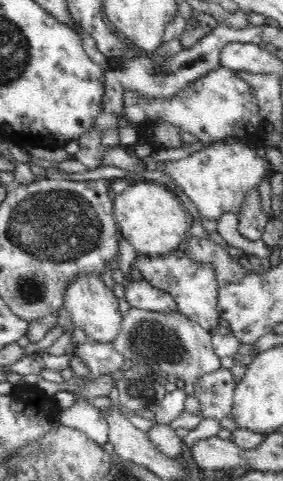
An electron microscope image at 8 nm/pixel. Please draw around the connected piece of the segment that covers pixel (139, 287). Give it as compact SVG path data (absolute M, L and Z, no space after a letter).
M142 279L126 284L125 297L131 308L168 315L181 313L172 295L153 287Z

